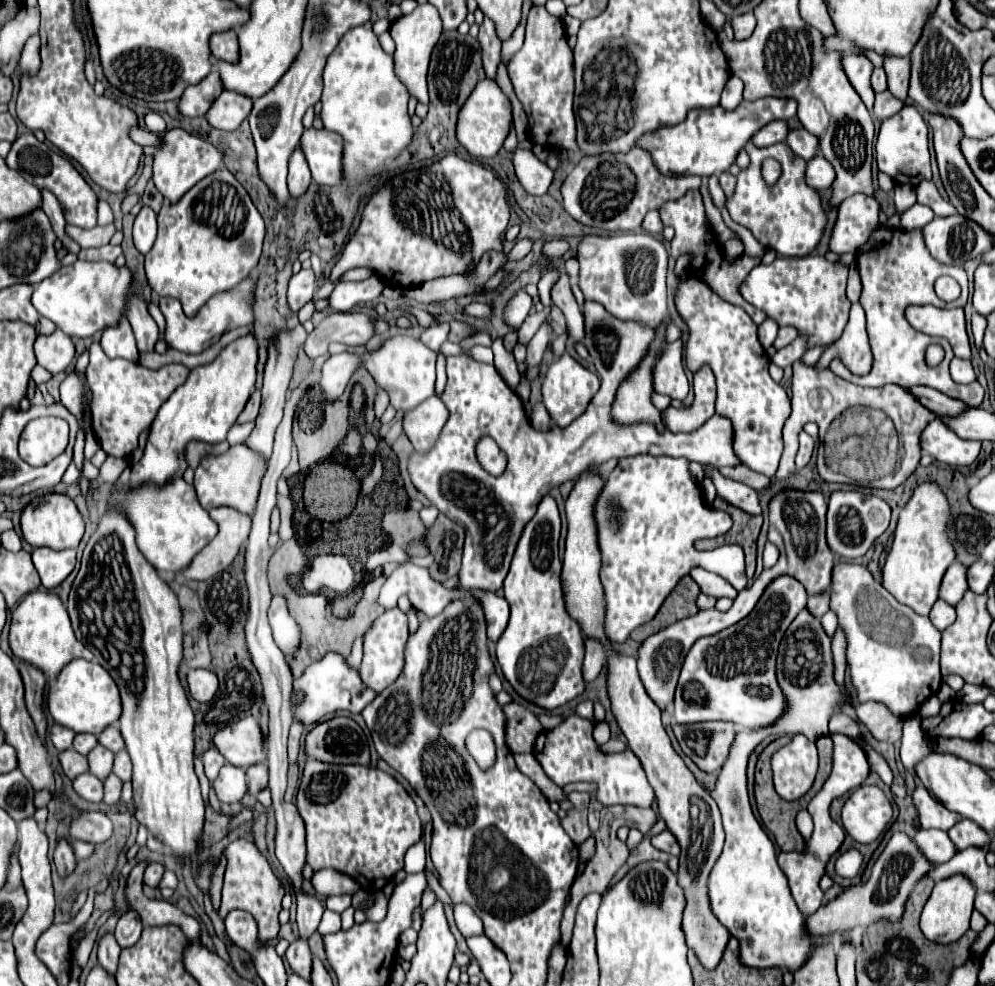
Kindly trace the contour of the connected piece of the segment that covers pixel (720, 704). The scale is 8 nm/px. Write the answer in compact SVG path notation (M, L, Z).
M777 577L761 595L753 613L739 623L693 643L685 655L677 691L675 719L677 723L699 721L731 721L739 729L753 729L773 723L783 709L783 695L777 687L775 659L777 647L801 609L805 609L807 593L793 577Z

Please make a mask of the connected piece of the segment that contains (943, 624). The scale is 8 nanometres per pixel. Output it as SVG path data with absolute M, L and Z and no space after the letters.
M939 599L939 601L935 601L935 605L933 605L931 613L929 613L929 619L931 619L931 623L939 631L943 631L943 629L947 629L953 623L953 619L955 619L955 607L945 605L945 601Z

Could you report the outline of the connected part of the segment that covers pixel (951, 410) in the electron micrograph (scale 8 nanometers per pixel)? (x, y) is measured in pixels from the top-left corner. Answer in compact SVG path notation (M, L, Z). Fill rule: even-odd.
M911 387L909 393L929 411L937 413L937 415L955 415L957 411L963 411L967 405L955 399L949 399L947 395L943 395L937 389L929 389L929 387Z

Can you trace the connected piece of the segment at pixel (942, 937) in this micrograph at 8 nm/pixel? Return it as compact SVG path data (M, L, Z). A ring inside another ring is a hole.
M957 873L957 875L951 875L947 879L937 881L927 903L925 903L925 909L921 913L921 931L935 943L957 941L969 929L973 901L975 901L975 887L965 875Z

